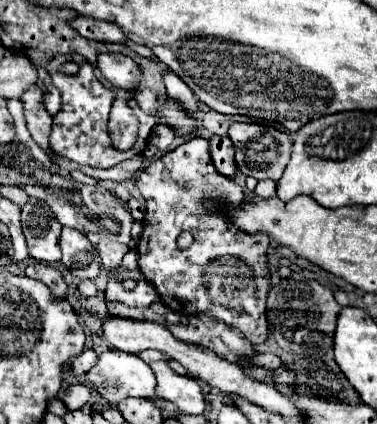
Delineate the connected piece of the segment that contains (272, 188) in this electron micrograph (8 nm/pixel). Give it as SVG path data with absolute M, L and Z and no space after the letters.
M272 180L258 182L258 186L256 186L254 192L258 196L262 196L262 198L272 198L272 196L276 196L276 182L272 182Z

